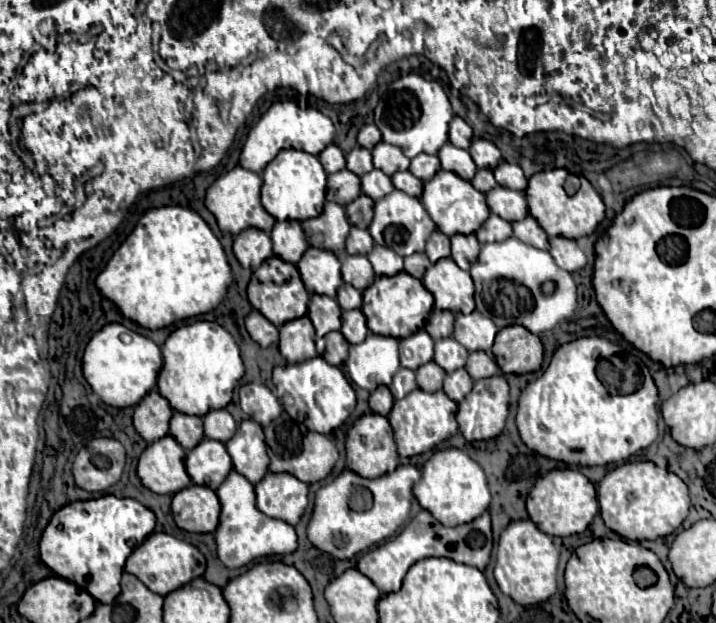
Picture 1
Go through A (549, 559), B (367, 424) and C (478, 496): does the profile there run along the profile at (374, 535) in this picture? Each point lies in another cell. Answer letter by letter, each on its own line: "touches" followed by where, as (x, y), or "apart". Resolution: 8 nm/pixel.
A: apart
B: touches (368, 477)
C: touches (414, 485)

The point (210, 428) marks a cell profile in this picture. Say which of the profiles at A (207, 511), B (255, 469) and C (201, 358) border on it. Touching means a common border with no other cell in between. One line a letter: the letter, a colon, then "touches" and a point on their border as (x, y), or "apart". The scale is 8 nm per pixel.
A: apart
B: touches (233, 434)
C: touches (214, 409)

